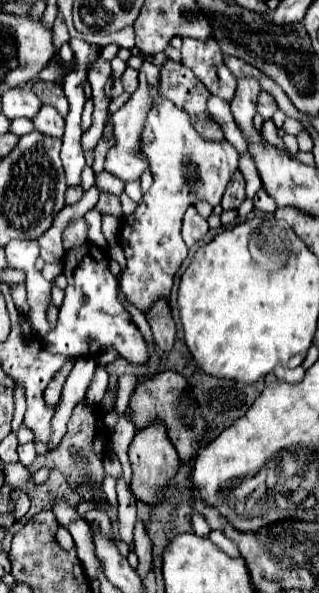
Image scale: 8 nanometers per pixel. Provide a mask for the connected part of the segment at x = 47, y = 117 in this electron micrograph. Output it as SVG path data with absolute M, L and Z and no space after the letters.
M44 105L38 115L32 119L34 127L44 133L44 135L50 135L50 137L56 137L60 139L62 137L62 131L64 131L64 119L62 115L58 115L58 111L54 111L54 107L50 105Z

